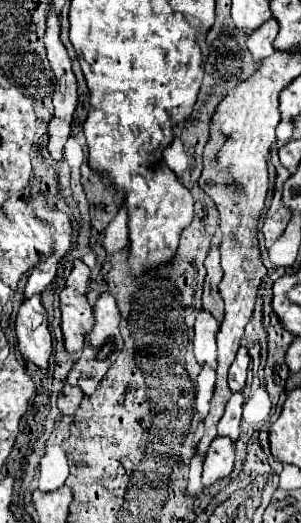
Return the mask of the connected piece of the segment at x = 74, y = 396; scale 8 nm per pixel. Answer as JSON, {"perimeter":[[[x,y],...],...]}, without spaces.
{"perimeter":[[[66,384],[58,396],[58,408],[62,414],[74,414],[82,402],[84,394],[82,390],[78,390],[78,386],[70,386]]]}

